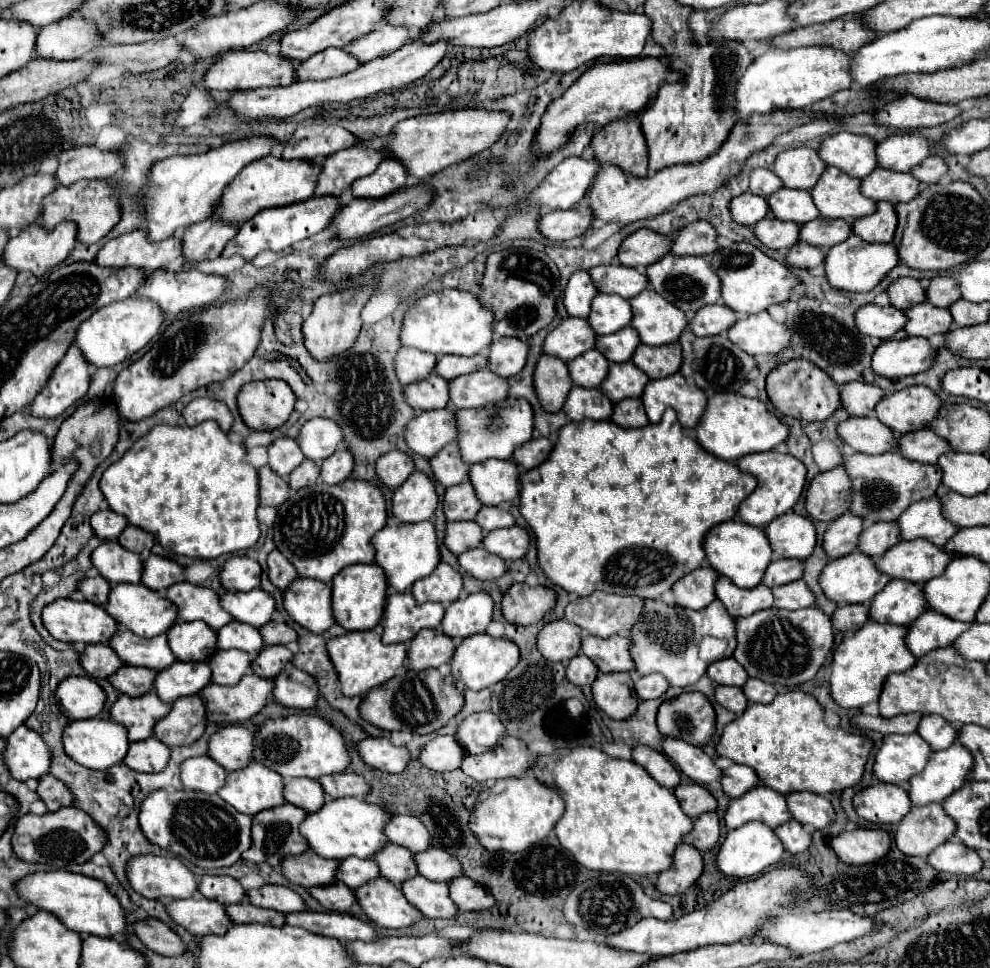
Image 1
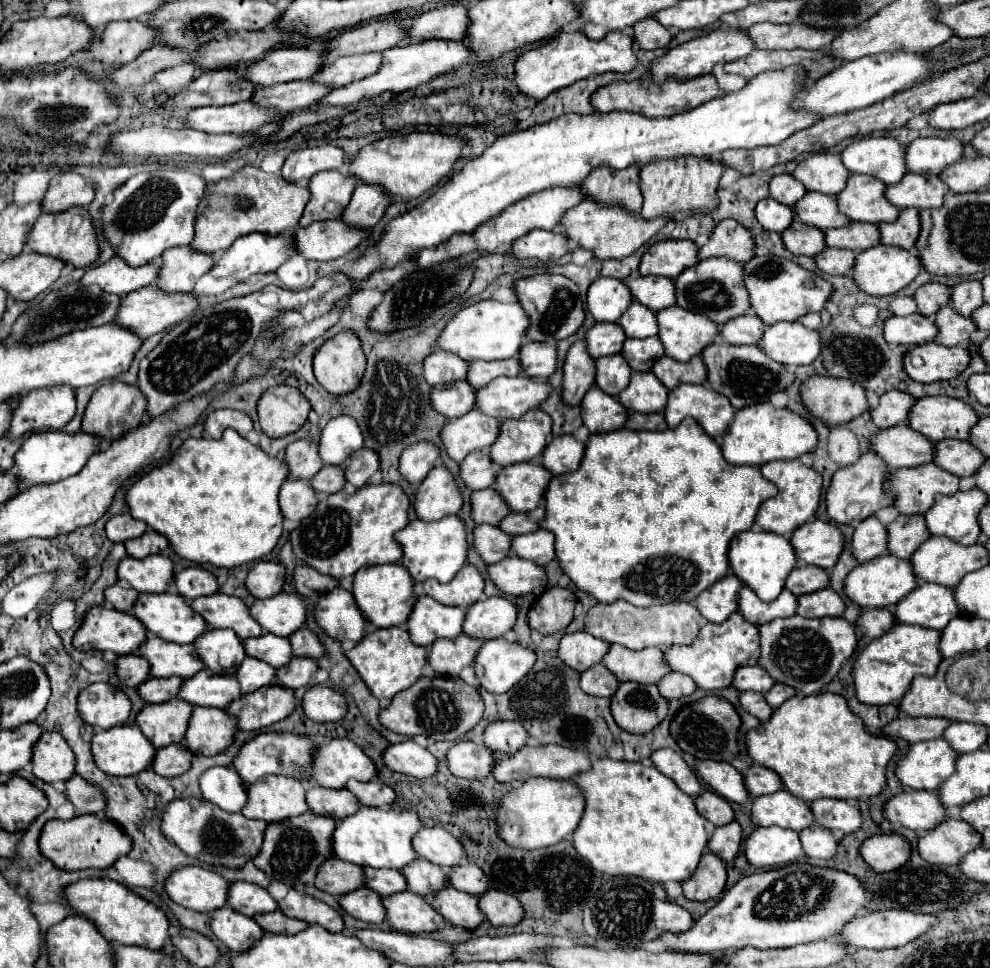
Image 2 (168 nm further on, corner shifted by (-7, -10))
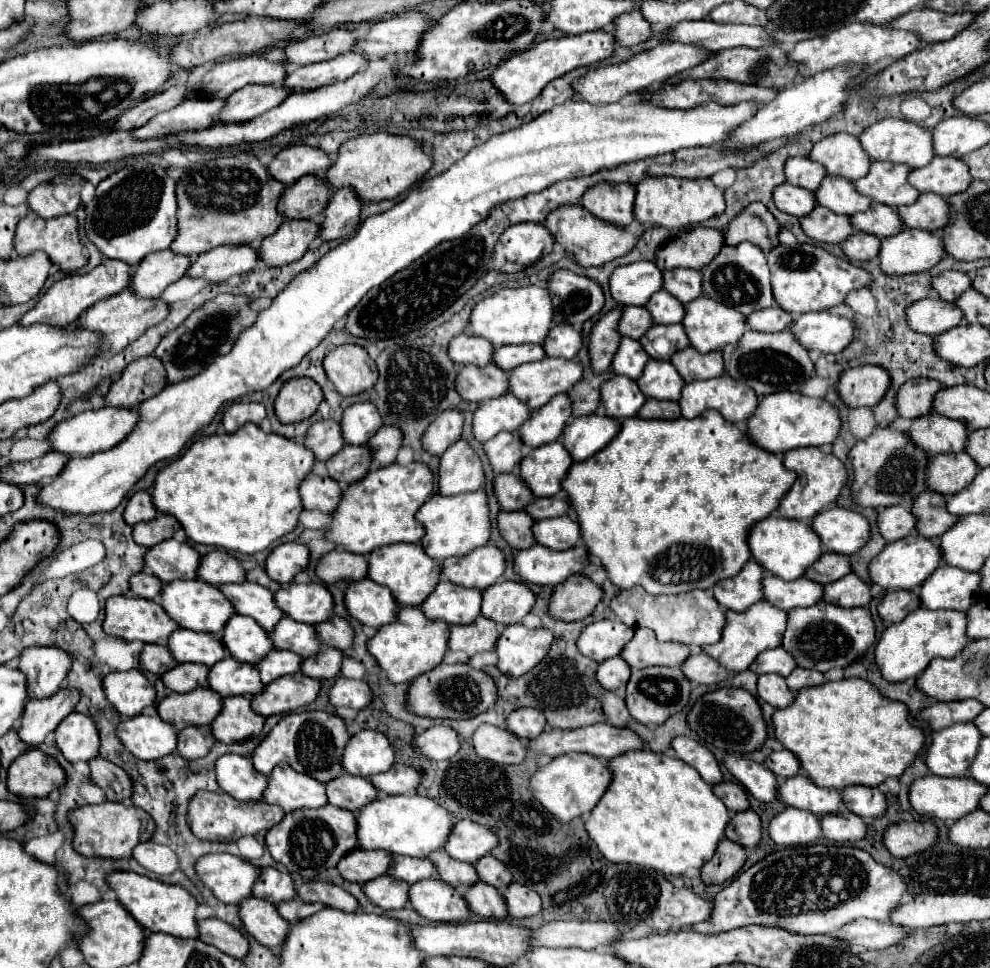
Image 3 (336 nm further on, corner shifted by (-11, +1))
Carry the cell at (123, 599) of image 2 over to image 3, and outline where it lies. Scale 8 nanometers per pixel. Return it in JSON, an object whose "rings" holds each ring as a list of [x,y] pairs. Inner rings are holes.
{"rings":[[[140,572],[136,576],[130,578],[130,590],[146,600],[158,600],[160,592],[162,592],[162,582],[146,572]]]}

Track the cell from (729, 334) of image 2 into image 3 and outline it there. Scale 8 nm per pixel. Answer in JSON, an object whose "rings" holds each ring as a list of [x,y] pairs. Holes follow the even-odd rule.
{"rings":[[[780,306],[768,308],[768,310],[758,310],[748,316],[748,328],[760,330],[760,332],[782,332],[788,330],[792,324],[792,314],[782,310]]]}

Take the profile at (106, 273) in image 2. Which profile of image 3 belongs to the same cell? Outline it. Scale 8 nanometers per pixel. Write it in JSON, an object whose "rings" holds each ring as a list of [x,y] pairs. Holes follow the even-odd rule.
{"rings":[[[104,260],[100,266],[96,266],[96,270],[88,272],[88,274],[70,274],[58,282],[52,284],[52,288],[48,288],[44,292],[44,296],[36,302],[36,306],[32,310],[28,310],[18,324],[20,326],[32,326],[32,324],[48,324],[48,326],[56,326],[56,328],[66,328],[70,324],[74,324],[74,320],[88,310],[92,304],[110,298],[114,294],[120,294],[126,286],[128,286],[128,278],[130,272],[134,268],[124,264],[124,262],[116,262],[116,260]]]}

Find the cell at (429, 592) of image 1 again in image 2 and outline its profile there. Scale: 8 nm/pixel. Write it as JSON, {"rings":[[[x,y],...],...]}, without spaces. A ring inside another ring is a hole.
{"rings":[[[464,565],[448,585],[440,585],[438,581],[424,581],[422,587],[424,593],[436,599],[438,603],[458,605],[460,609],[466,609],[478,599],[482,599],[484,579],[474,567]],[[452,601],[466,601],[466,603],[452,603]]]}

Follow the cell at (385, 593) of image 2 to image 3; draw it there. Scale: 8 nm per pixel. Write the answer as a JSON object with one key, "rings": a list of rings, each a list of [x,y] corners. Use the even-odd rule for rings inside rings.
{"rings":[[[398,542],[392,546],[382,546],[380,550],[374,550],[370,554],[368,564],[370,564],[368,576],[378,584],[388,586],[400,606],[420,606],[440,580],[440,562],[430,558],[420,544]]]}

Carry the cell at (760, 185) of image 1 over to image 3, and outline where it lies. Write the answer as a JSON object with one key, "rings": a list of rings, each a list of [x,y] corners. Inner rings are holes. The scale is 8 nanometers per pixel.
{"rings":[[[794,156],[786,162],[786,182],[802,186],[806,190],[816,190],[820,186],[820,182],[826,176],[826,168],[820,162],[814,162],[810,158],[802,158],[802,156]]]}

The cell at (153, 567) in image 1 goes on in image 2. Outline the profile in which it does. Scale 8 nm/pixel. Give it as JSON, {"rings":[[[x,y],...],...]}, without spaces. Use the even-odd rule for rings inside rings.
{"rings":[[[186,567],[174,573],[174,587],[186,599],[196,599],[200,595],[218,593],[218,583],[212,573],[202,567]]]}

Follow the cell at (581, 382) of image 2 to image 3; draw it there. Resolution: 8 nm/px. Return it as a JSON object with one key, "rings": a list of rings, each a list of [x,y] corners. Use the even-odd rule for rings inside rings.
{"rings":[[[614,308],[608,314],[604,314],[598,324],[592,328],[590,334],[590,358],[592,358],[592,370],[604,372],[610,368],[612,358],[620,346],[620,332],[618,332],[618,322],[622,316],[622,308]]]}

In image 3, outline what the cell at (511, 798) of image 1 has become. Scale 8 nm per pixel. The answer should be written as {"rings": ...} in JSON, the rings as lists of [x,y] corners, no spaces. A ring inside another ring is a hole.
{"rings":[[[564,754],[548,762],[546,766],[538,768],[538,772],[532,776],[532,792],[534,798],[560,822],[570,822],[574,818],[584,818],[592,812],[592,808],[600,802],[604,792],[608,790],[612,782],[612,772],[608,768],[608,762],[602,758],[596,758],[592,754]]]}

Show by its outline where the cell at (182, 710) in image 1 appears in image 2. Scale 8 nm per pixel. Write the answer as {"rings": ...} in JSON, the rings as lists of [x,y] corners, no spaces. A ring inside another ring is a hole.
{"rings":[[[194,707],[184,743],[194,755],[216,755],[228,747],[234,733],[236,719],[224,709]]]}

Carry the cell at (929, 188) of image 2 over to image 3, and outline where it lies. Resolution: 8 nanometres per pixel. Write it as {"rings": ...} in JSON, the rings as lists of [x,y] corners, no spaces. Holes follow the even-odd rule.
{"rings":[[[934,156],[934,160],[928,166],[912,170],[908,180],[920,192],[936,192],[942,196],[952,196],[964,192],[972,182],[972,176],[968,164],[962,162],[960,158]]]}

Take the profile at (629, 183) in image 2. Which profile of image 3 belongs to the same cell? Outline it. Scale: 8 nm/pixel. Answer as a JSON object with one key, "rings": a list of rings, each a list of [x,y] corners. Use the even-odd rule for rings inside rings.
{"rings":[[[600,182],[600,186],[592,186],[584,198],[582,206],[596,218],[626,228],[632,218],[632,202],[636,196],[636,188],[628,184],[614,184],[614,182]]]}

